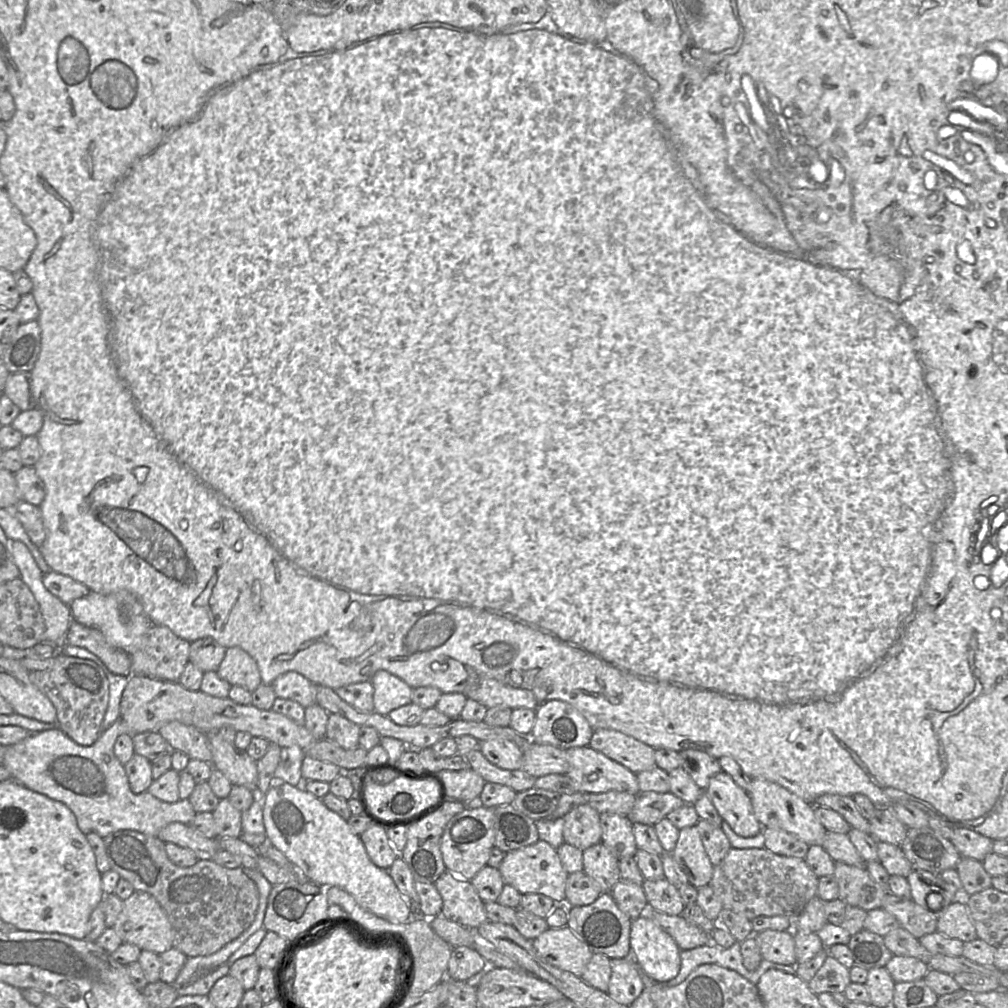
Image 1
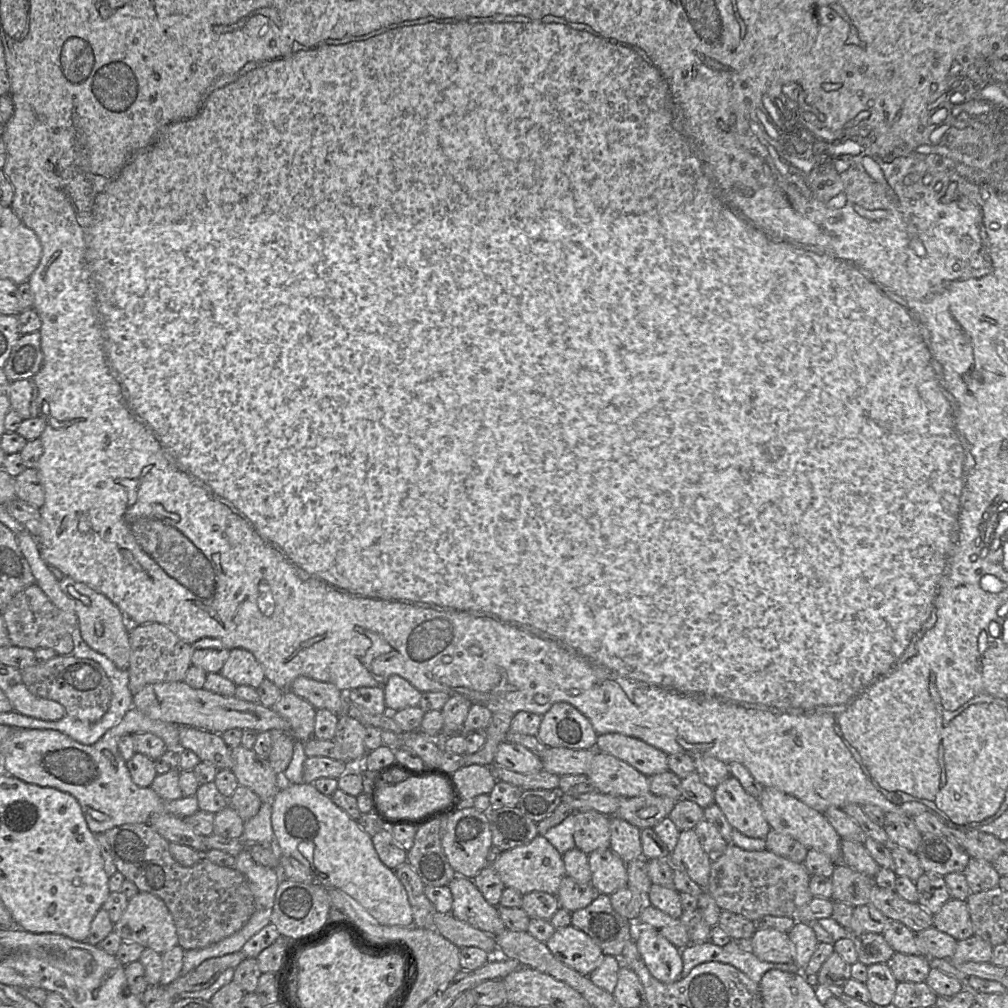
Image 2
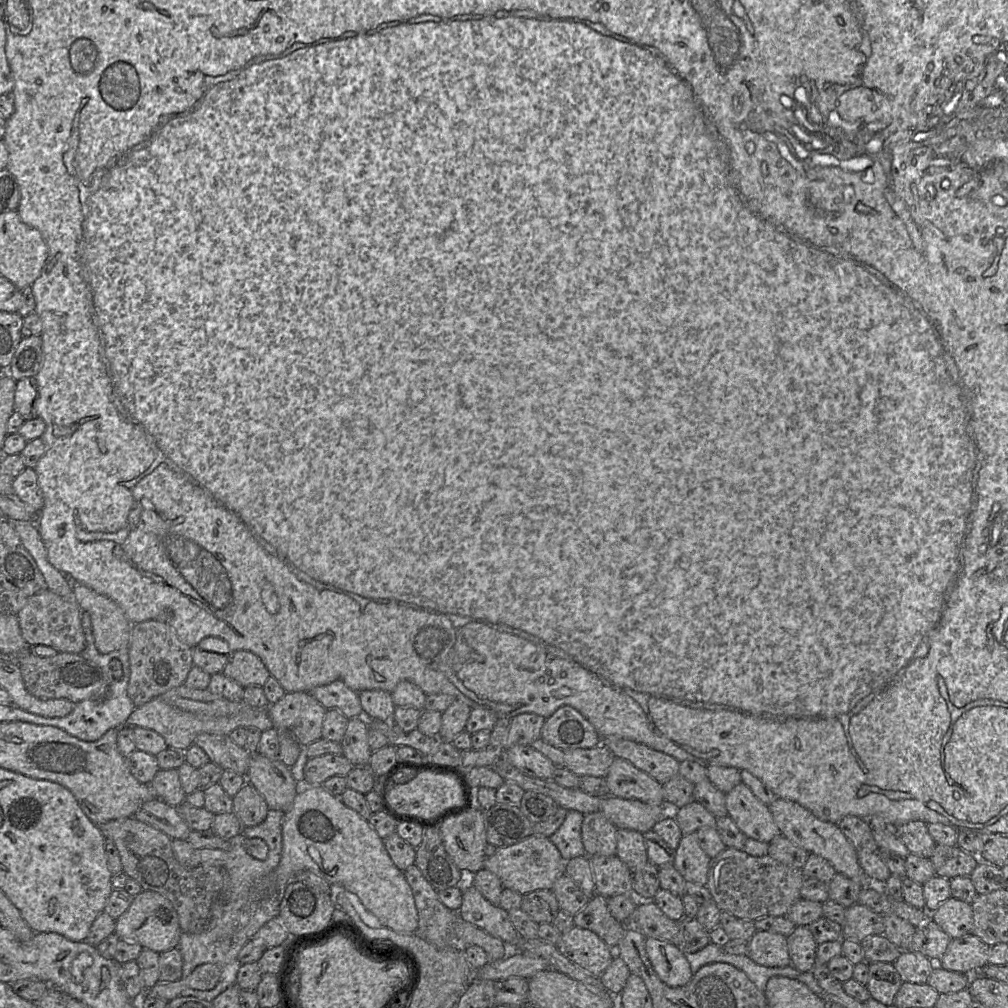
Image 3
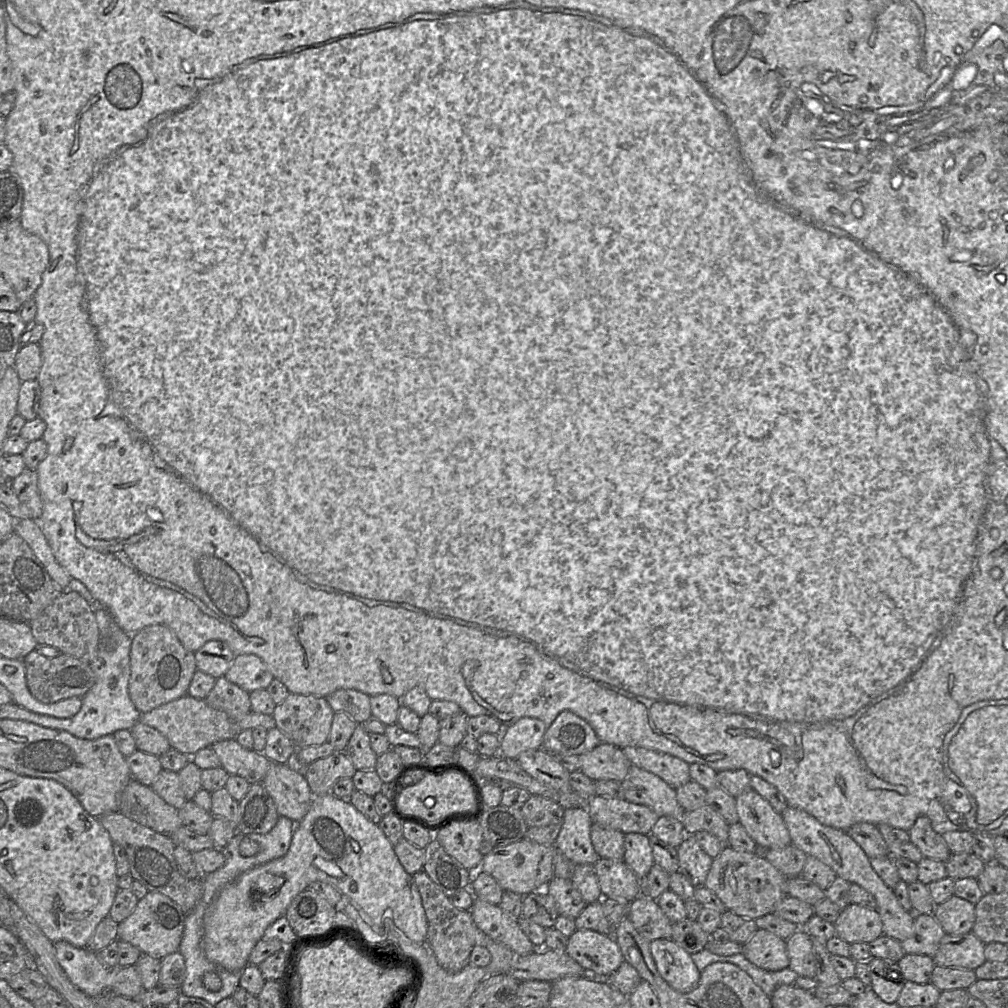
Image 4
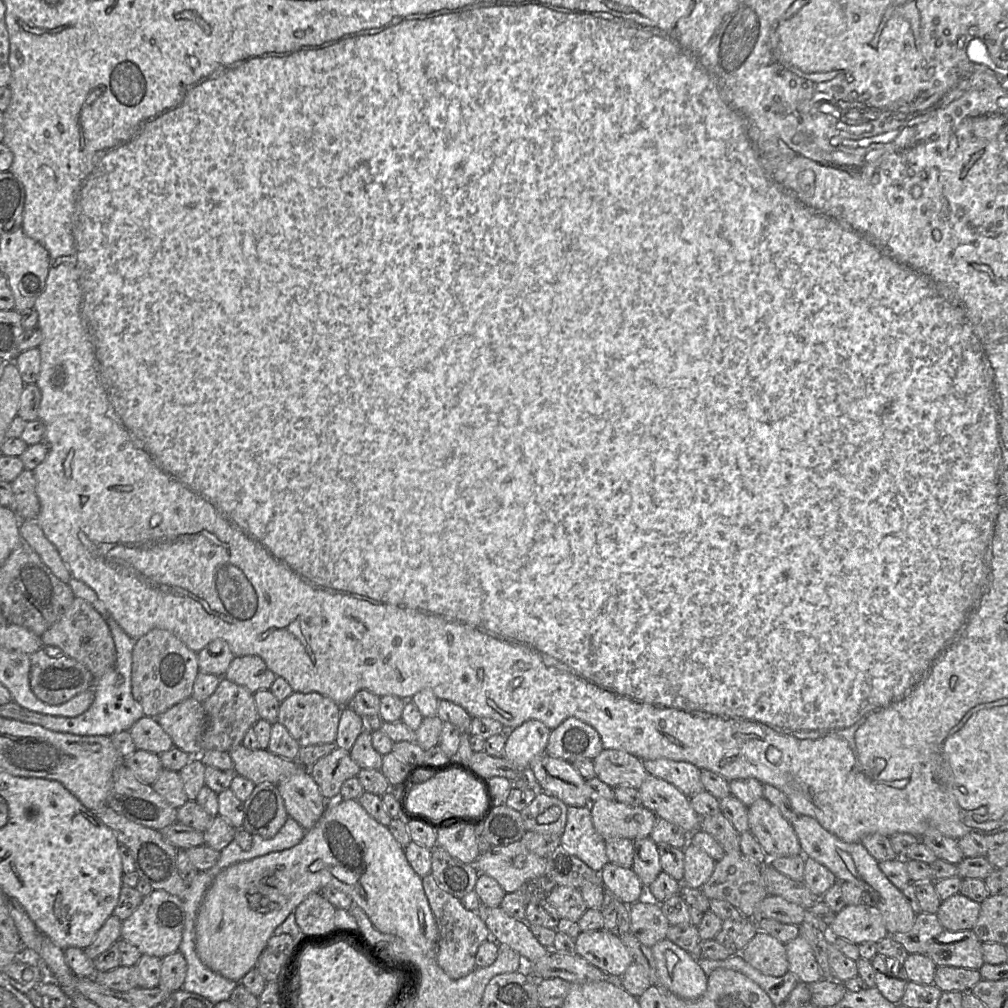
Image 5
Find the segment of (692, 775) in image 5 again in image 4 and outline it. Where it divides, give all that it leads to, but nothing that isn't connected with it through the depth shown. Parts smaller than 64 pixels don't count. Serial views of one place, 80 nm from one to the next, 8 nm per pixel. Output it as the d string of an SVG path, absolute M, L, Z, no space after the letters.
M643 747L621 749L632 765L657 775L674 789L691 780L689 764L678 757Z

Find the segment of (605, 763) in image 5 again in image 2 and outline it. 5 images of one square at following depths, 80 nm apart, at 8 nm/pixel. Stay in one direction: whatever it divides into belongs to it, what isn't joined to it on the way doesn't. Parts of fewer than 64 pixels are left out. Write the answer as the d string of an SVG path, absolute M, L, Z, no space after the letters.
M547 747L544 755L540 758L543 763L543 770L548 773L558 776L575 774L587 775L595 751L595 749Z

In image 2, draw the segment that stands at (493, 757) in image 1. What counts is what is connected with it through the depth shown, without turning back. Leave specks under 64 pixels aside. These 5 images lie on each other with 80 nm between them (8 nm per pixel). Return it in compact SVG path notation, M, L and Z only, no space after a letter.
M509 741L499 744L494 764L522 774L537 773L543 770L542 760L537 754Z

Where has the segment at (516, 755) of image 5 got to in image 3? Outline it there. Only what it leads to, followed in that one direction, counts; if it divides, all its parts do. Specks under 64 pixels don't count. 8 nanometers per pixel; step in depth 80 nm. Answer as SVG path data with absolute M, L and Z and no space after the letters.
M523 713L511 719L505 741L505 750L515 745L531 745L541 738L541 729L545 718L532 713Z

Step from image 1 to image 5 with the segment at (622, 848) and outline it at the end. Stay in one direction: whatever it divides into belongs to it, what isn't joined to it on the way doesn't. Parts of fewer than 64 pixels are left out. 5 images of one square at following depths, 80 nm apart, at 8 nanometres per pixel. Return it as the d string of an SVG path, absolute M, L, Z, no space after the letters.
M650 837L632 841L634 847L634 860L631 869L646 888L662 871L658 847Z

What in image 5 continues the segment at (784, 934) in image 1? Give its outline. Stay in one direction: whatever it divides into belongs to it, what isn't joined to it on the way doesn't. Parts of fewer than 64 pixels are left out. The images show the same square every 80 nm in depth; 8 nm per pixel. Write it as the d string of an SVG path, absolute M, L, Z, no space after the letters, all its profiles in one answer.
M762 930L756 932L740 954L763 974L778 977L789 971L785 944Z

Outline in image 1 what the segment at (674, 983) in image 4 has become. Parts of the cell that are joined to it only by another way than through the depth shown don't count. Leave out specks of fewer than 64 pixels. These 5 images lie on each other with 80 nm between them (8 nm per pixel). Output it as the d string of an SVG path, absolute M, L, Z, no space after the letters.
M649 915L632 920L632 959L640 970L657 983L666 983L680 971L681 950Z

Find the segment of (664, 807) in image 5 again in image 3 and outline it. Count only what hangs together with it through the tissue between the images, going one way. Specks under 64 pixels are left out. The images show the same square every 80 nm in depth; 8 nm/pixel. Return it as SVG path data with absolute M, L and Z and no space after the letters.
M615 757L604 779L610 796L665 804L662 784L627 760Z

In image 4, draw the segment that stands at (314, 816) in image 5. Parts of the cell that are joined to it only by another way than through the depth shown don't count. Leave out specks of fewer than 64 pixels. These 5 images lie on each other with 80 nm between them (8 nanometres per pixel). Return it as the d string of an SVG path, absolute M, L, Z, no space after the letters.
M273 763L261 783L273 799L280 816L299 823L307 814L314 795L301 767Z

